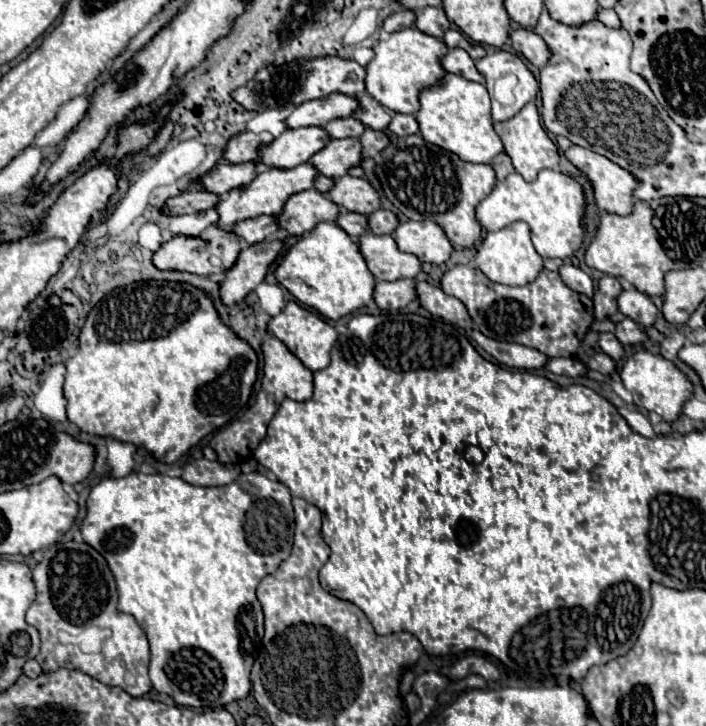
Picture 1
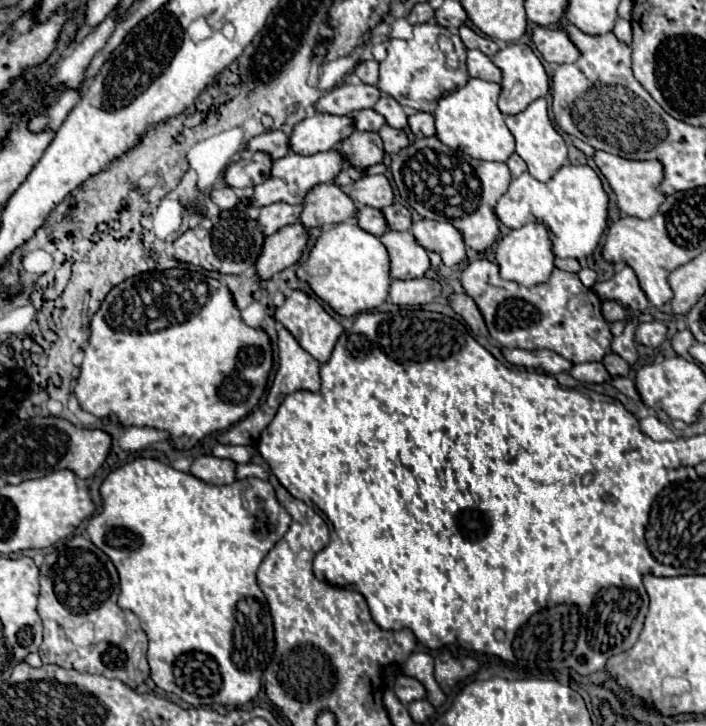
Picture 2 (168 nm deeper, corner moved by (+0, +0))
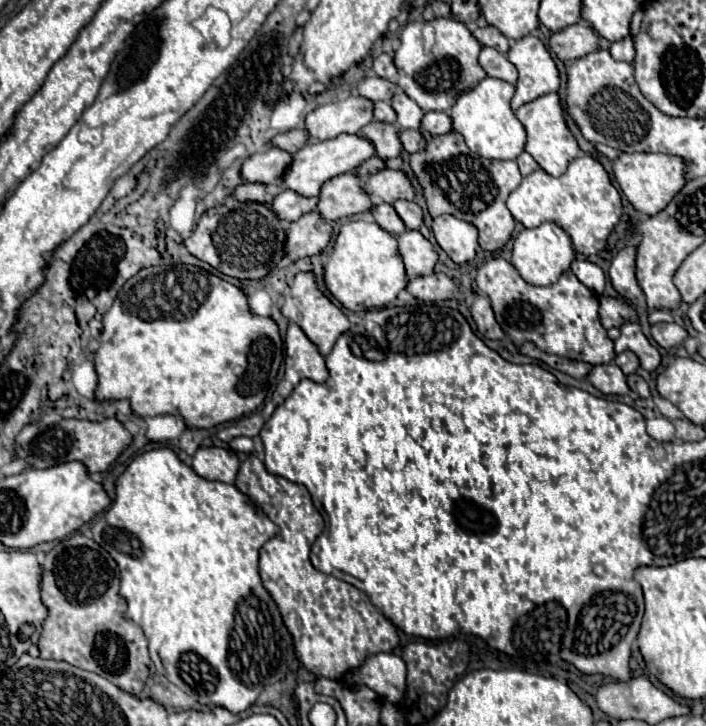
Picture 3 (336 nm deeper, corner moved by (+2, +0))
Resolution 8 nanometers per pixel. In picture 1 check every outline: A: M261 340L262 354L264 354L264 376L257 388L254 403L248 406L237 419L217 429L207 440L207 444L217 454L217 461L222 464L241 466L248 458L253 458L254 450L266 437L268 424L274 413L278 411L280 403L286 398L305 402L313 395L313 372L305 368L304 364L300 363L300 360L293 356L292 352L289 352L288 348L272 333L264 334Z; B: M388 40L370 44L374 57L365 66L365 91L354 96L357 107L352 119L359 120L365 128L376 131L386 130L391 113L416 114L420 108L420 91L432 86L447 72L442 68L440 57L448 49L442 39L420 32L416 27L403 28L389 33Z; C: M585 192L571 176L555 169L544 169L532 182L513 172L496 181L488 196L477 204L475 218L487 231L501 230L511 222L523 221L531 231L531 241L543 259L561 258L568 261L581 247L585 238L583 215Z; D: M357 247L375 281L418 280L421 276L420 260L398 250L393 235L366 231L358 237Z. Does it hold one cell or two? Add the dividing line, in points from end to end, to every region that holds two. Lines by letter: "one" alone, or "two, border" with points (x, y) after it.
A: one
B: two, border (364, 91), (377, 102), (390, 113)
C: one
D: one

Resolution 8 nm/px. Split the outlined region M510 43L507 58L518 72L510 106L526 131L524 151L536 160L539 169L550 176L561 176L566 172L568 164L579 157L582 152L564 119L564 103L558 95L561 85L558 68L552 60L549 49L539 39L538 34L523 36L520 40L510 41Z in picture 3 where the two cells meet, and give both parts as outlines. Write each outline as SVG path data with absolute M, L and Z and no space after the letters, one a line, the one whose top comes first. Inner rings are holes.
M538 34L523 36L520 40L510 41L510 43L507 58L518 72L518 78L514 84L514 96L510 99L512 111L518 110L523 104L532 102L532 100L536 100L536 98L540 98L540 96L545 94L558 93L561 85L558 68L556 68L556 63L552 60L549 49L539 39Z
M551 92L527 102L515 110L515 116L524 126L526 131L526 143L524 151L528 152L539 166L550 176L561 176L566 172L568 164L575 158L579 157L582 152L578 147L573 133L568 129L567 123L563 115L564 103L561 101L558 93Z

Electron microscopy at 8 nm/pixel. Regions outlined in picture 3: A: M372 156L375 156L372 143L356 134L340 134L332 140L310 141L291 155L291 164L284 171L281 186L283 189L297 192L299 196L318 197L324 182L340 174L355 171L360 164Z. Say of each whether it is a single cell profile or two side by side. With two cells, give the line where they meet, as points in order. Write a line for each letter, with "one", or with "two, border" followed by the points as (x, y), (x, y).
A: one

